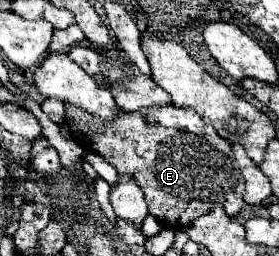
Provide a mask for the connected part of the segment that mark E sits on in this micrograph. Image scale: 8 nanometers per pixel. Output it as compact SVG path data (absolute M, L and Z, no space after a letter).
M64 103L64 111L74 141L84 151L102 155L120 175L136 179L150 215L154 215L162 227L188 227L214 205L224 205L226 215L234 217L244 205L244 179L230 143L226 143L214 127L202 123L196 111L174 105L148 107L134 113L118 111L114 123L104 123L72 103Z

